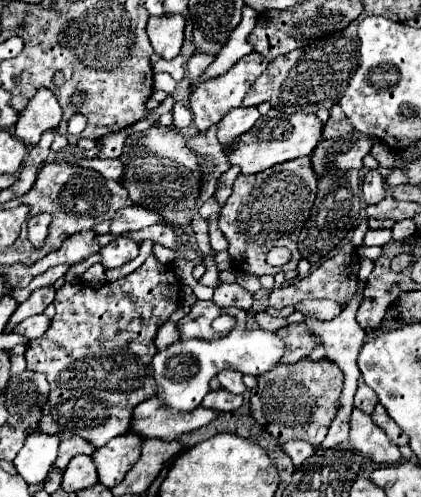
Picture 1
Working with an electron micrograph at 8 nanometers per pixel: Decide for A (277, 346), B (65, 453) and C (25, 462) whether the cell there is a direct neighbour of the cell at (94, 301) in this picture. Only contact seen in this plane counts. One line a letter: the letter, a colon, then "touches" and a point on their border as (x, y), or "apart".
A: touches (152, 372)
B: touches (83, 438)
C: touches (50, 432)

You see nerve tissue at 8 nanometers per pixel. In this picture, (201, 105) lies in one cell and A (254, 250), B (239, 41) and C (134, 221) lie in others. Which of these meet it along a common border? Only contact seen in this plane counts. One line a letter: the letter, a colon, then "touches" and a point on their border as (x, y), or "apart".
A: apart
B: touches (224, 72)
C: apart

